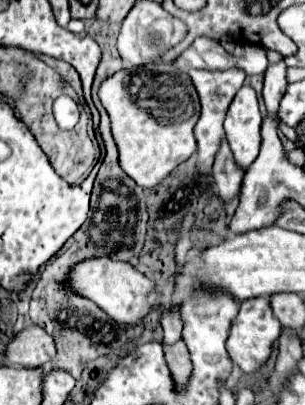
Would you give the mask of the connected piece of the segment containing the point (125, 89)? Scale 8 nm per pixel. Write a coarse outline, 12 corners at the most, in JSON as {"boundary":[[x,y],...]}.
{"boundary":[[172,63],[100,85],[120,167],[154,187],[196,151],[190,77]]}

